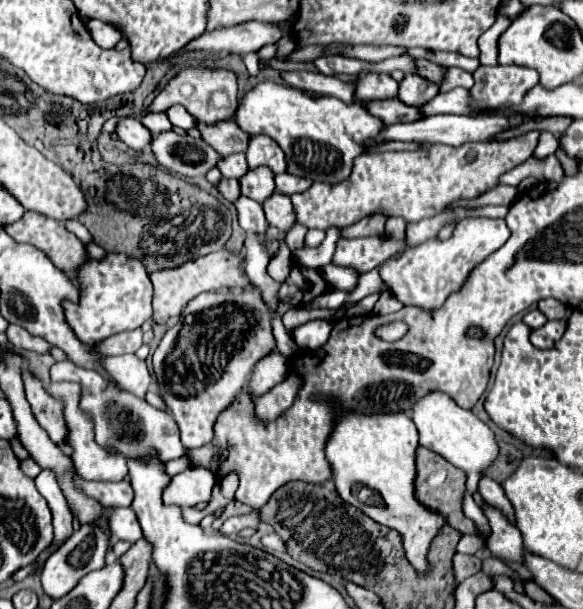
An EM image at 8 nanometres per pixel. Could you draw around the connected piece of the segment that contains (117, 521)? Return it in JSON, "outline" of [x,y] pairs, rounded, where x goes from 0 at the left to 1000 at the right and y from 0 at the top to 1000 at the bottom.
{"outline":[[[187,834],[190,841],[184,844],[187,851],[187,870],[197,883],[204,887],[221,887],[221,890],[232,890],[235,887],[235,877],[242,877],[242,867],[238,867],[238,857],[232,854],[232,841],[225,834]]]}

